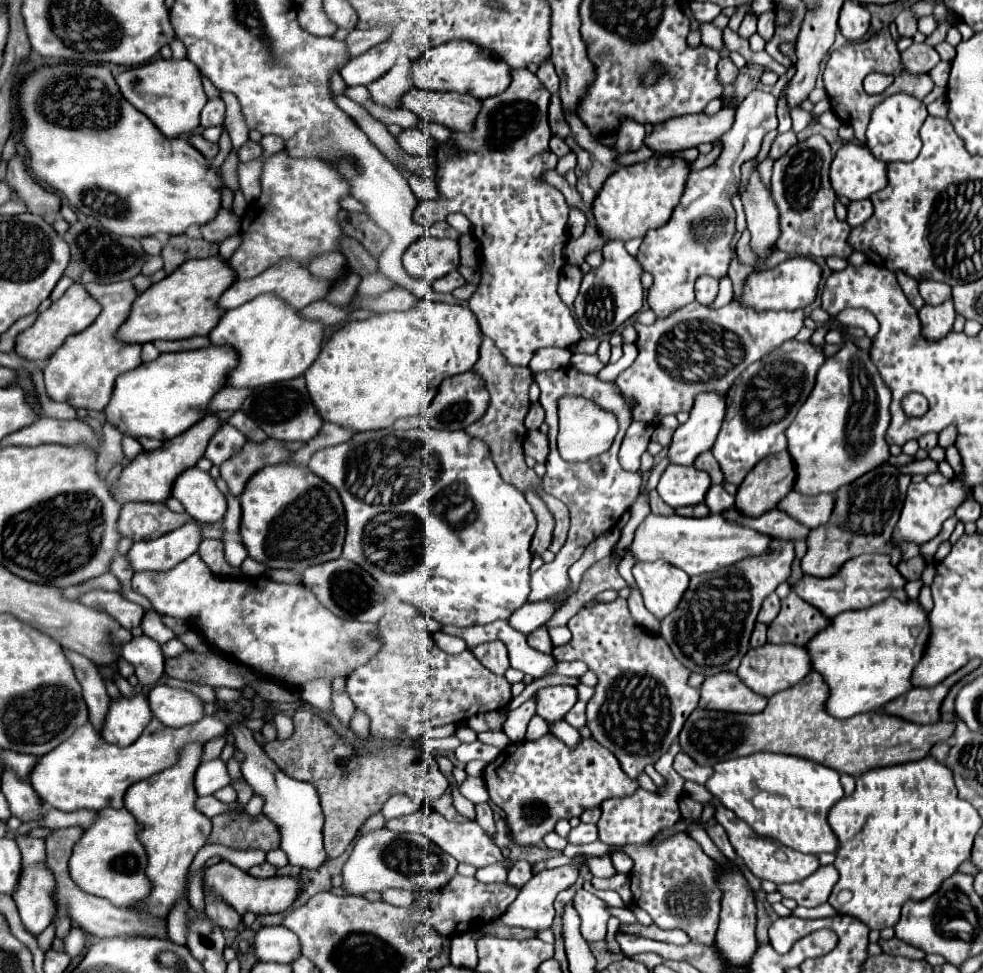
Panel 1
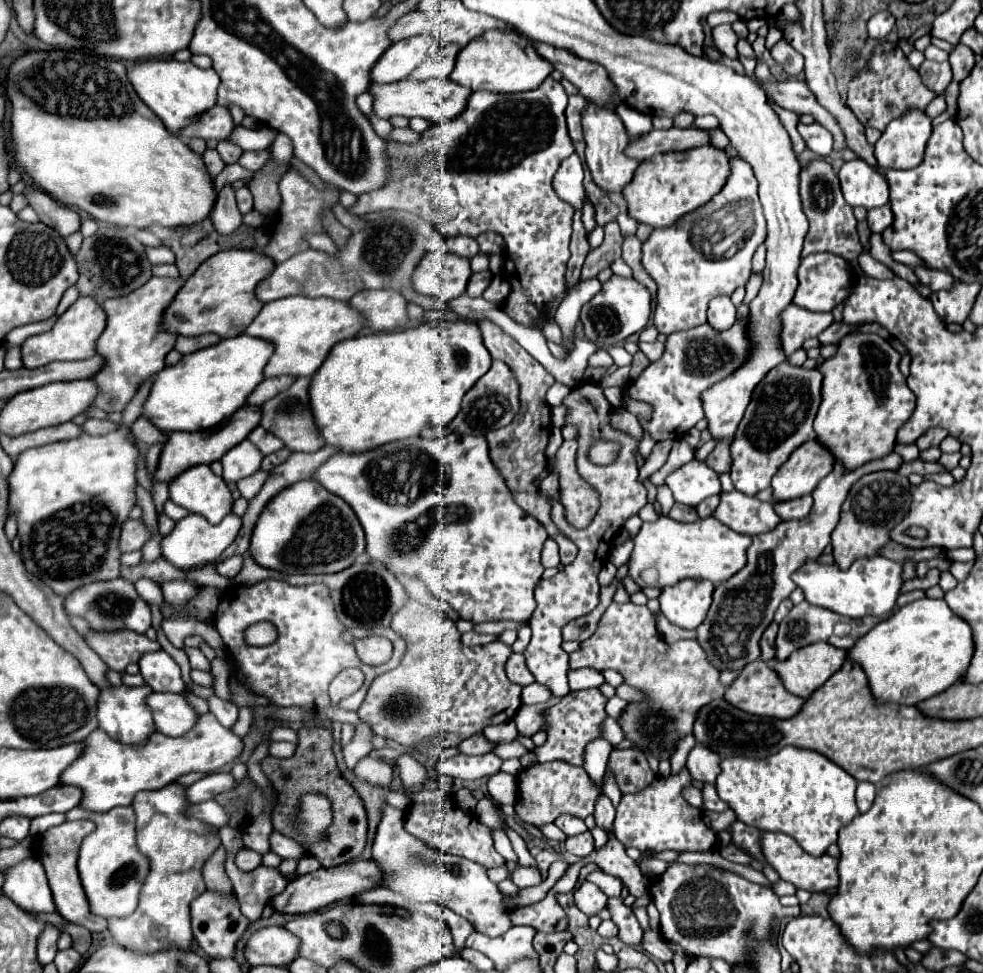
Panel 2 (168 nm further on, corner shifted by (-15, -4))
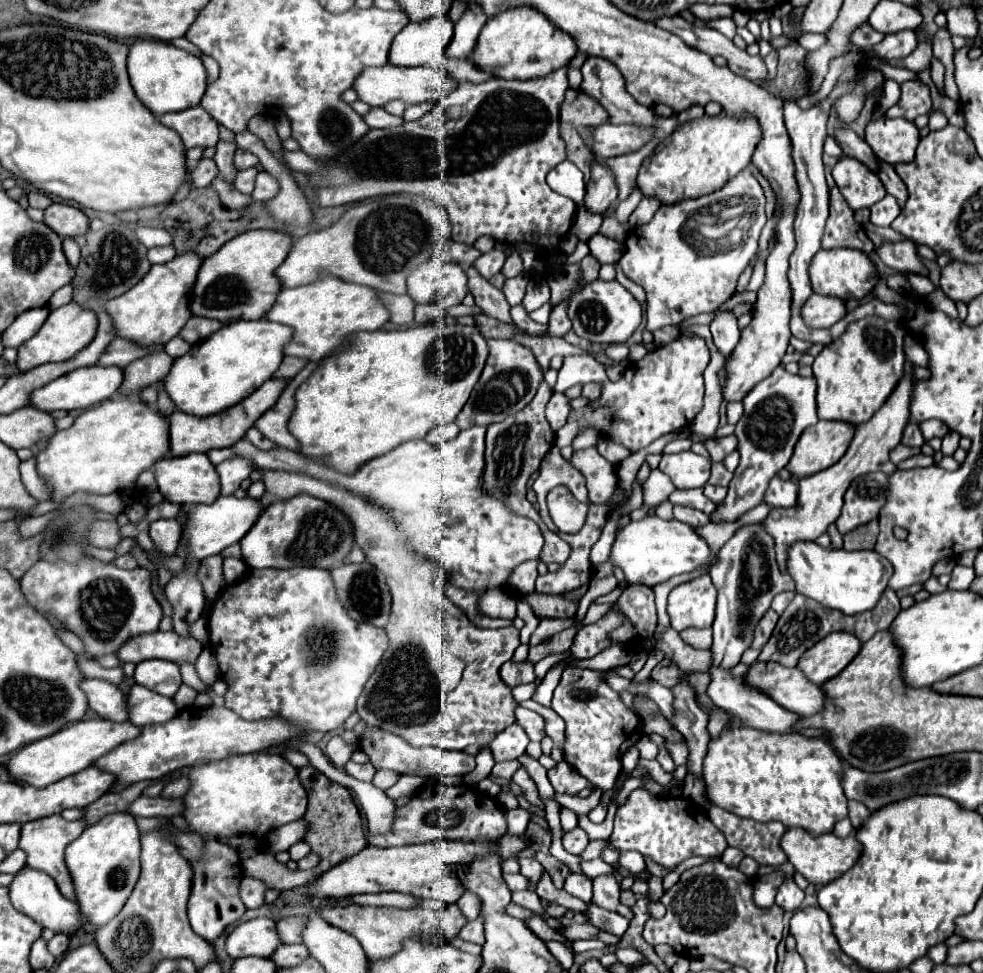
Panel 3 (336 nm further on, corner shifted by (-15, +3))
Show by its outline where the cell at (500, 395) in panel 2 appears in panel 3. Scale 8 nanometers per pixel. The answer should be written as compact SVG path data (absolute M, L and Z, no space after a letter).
M491 338L487 340L487 344L489 358L483 368L483 374L455 422L463 430L471 426L489 426L523 410L533 400L543 380L543 370L539 368L539 364L535 364L535 356L531 356L529 348L523 348L521 344L515 344L515 340L507 338Z

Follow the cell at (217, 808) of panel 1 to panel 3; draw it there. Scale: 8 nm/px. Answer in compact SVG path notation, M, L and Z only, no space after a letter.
M139 794L127 808L127 814L133 818L141 816L167 816L173 818L175 814L183 812L183 802L181 800L165 800L165 798L151 798L145 794Z

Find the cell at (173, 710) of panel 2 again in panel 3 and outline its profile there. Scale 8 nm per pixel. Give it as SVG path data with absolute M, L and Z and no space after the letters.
M135 684L127 696L127 712L129 722L135 726L149 726L149 724L163 724L177 714L177 706L171 698L159 696L145 686Z

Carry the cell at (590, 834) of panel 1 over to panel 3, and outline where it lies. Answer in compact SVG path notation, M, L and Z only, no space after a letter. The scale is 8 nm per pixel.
M577 826L575 830L563 834L563 848L565 848L569 854L581 854L587 844L589 844L589 836L587 836L587 832L581 830L579 826Z

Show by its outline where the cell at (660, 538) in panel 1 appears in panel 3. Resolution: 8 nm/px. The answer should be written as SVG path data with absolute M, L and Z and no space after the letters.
M647 516L639 522L629 522L627 526L615 532L615 542L611 546L609 562L619 568L629 584L655 586L677 574L693 572L701 564L715 564L715 556L703 538L695 534L689 524L679 520L661 520L657 516Z

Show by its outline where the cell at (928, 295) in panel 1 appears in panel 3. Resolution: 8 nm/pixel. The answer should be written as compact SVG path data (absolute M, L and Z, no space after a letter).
M883 242L877 250L877 256L893 270L897 272L917 272L917 274L927 274L925 266L921 264L921 260L915 256L915 244L913 242Z

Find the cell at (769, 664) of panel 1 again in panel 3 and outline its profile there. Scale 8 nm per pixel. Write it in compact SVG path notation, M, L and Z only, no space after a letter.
M833 632L801 656L799 668L815 684L825 684L835 678L857 656L861 642L855 634Z

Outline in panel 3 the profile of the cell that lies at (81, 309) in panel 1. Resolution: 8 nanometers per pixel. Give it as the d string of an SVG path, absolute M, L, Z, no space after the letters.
M65 304L49 314L45 324L39 328L39 332L27 340L23 346L19 346L19 358L17 358L17 368L19 372L29 372L31 368L37 368L45 362L63 362L73 358L79 350L83 350L89 340L97 332L97 316L91 310L81 308L79 304Z

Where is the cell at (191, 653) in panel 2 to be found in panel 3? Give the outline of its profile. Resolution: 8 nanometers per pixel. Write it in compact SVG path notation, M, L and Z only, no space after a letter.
M153 632L131 638L117 652L121 662L139 664L143 660L169 660L175 664L185 664L185 650L191 658L197 658L203 644L191 636L179 636L175 632Z

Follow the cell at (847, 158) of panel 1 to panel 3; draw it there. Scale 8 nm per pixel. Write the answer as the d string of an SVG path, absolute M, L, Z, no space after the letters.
M843 156L835 164L833 178L851 210L869 208L887 194L879 176L871 174L865 164L849 156Z

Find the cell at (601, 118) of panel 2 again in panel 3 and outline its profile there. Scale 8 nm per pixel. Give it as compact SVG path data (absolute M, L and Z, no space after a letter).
M595 162L585 192L585 208L593 214L603 214L615 200L617 200L617 188L613 174L607 172L605 166Z

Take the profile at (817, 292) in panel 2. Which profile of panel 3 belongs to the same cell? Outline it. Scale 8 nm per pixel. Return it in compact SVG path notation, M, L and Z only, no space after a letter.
M837 248L837 250L819 250L811 262L809 268L809 276L811 276L811 284L813 290L817 294L825 294L825 296L837 296L841 300L861 300L863 296L867 296L875 284L879 282L879 272L875 268L875 264L869 260L869 256L865 252L859 250L851 250L851 248Z

